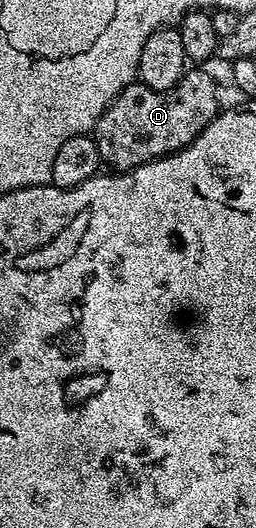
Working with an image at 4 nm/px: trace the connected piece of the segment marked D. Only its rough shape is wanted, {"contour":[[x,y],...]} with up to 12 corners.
{"contour":[[187,68],[168,91],[124,87],[92,130],[127,173],[188,148],[220,112]]}

